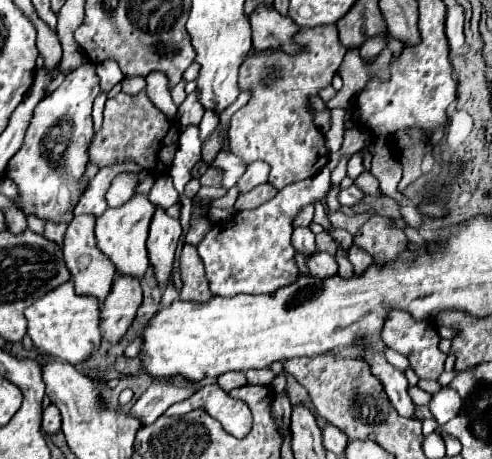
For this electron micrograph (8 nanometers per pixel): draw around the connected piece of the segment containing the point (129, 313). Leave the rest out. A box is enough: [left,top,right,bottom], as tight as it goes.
[101,276,141,344]

